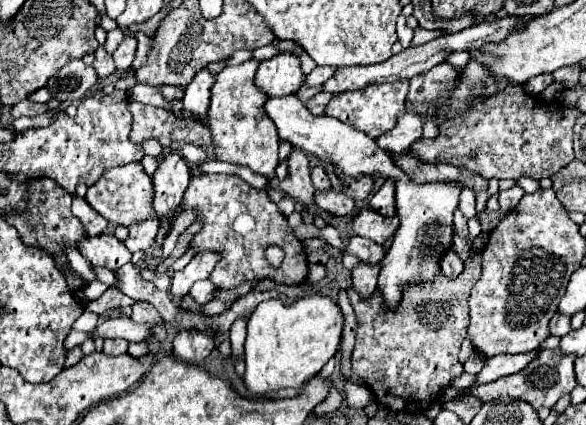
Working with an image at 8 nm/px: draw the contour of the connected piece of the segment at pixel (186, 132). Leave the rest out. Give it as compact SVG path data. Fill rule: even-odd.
M129 101L129 111L133 115L133 129L129 139L135 145L143 143L145 139L157 139L165 147L175 139L199 147L211 145L209 127L203 121L195 121L191 117L175 117L165 109L139 105L137 101Z

